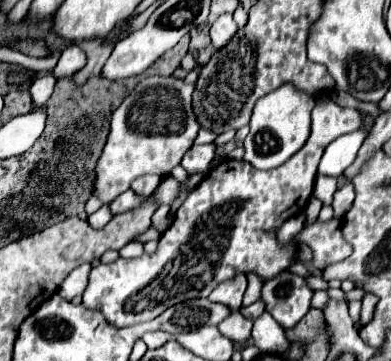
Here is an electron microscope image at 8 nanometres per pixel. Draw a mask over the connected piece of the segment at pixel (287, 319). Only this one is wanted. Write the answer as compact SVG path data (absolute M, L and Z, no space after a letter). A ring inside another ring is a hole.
M281 271L279 275L267 279L261 289L261 301L265 301L265 311L269 311L283 329L295 327L311 307L313 291L307 287L305 279Z

